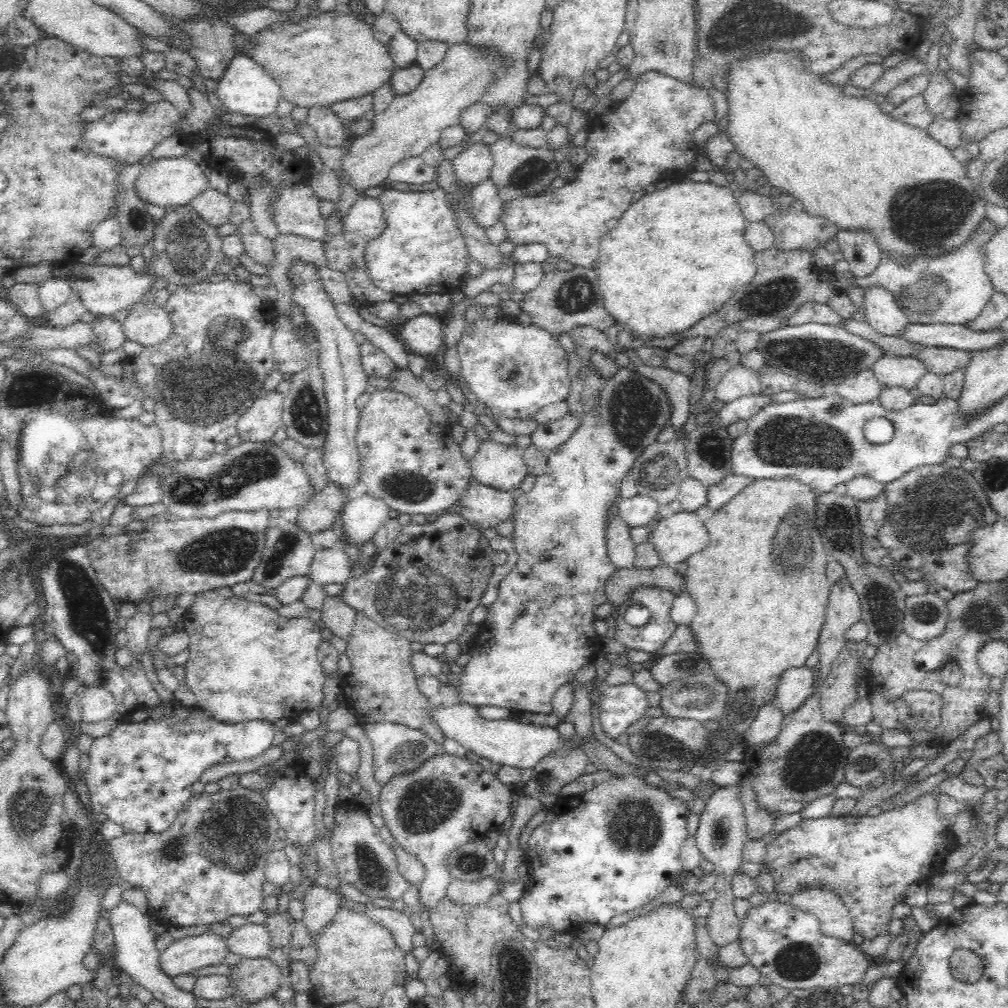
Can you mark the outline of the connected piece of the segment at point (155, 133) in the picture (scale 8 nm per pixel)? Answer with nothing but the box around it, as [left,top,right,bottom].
[83,99,182,166]

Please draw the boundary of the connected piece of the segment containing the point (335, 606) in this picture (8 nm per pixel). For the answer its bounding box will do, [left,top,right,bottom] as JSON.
[321,595,356,642]

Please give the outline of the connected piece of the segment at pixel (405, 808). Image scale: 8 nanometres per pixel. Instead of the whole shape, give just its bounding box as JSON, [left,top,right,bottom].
[375,752,514,910]

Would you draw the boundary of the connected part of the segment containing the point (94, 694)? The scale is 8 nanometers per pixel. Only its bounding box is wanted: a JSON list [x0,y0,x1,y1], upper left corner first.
[80,685,117,723]

